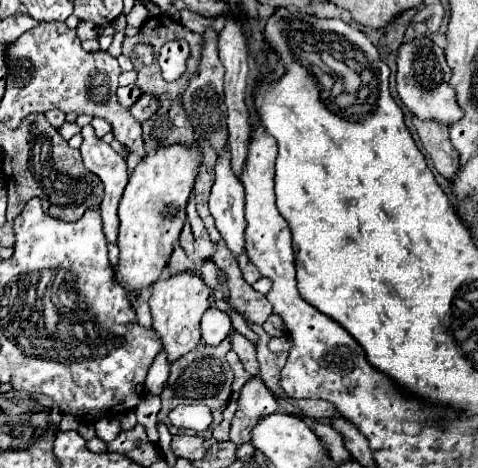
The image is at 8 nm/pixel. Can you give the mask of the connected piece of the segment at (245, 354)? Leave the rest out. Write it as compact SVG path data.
M239 332L231 334L231 346L239 354L239 358L243 362L243 368L249 374L249 378L259 376L259 364L257 364L257 356L255 356L255 346L245 336L241 336Z

